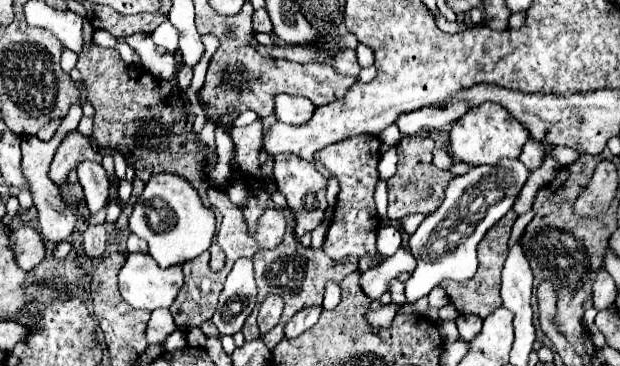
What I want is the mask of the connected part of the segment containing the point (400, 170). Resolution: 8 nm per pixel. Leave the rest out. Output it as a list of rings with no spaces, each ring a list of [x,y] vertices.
[[[405,136],[399,140],[397,144],[397,174],[393,178],[387,180],[387,188],[389,188],[389,210],[387,216],[389,218],[403,218],[407,214],[429,214],[441,204],[443,192],[447,182],[453,178],[451,172],[443,172],[437,166],[433,166],[431,162],[431,152],[433,152],[435,142],[429,136]]]

